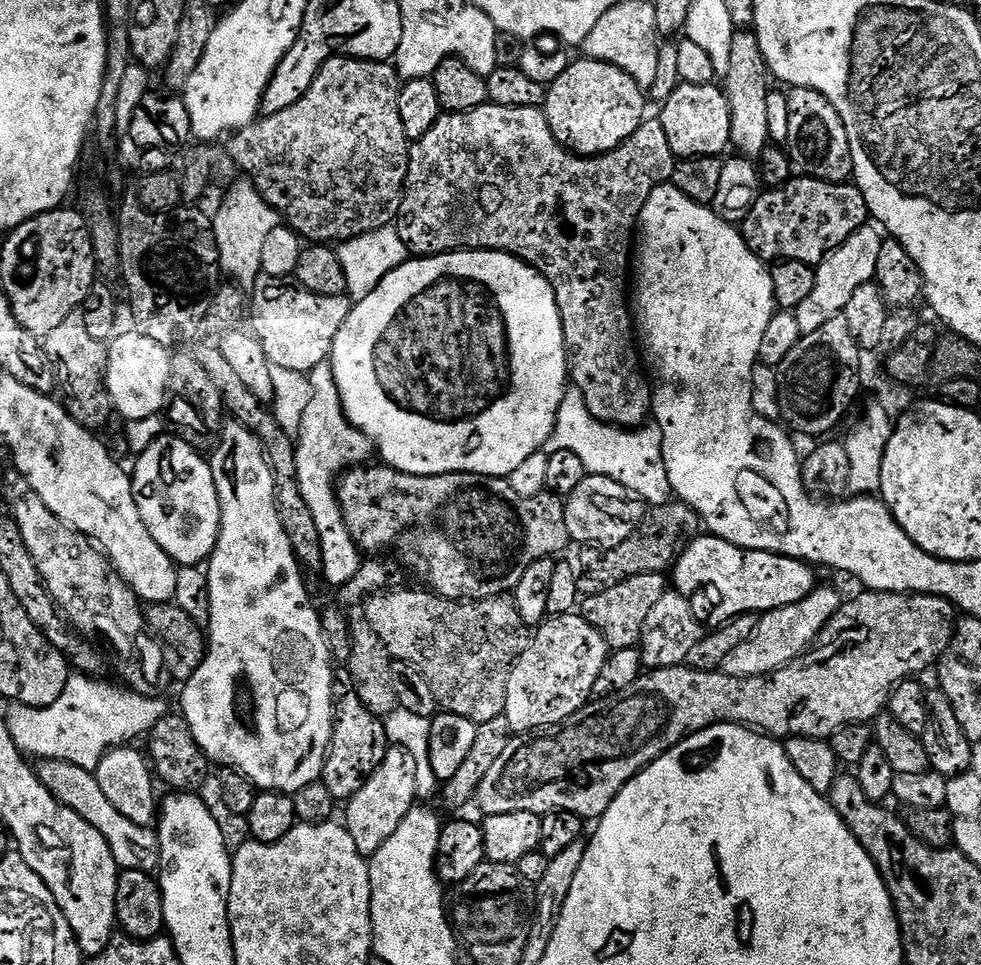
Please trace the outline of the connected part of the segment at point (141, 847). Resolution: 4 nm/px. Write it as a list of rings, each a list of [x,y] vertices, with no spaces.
[[[41,759],[35,765],[35,769],[46,790],[50,790],[50,794],[54,794],[58,802],[77,812],[83,820],[90,822],[90,826],[94,826],[94,830],[102,834],[102,838],[106,838],[106,842],[112,848],[112,856],[121,869],[129,868],[150,873],[155,873],[159,869],[159,835],[152,828],[143,828],[130,822],[126,814],[118,814],[118,810],[114,810],[114,805],[110,803],[110,798],[102,794],[102,786],[98,786],[96,777],[91,771],[72,765],[68,761],[45,759]]]

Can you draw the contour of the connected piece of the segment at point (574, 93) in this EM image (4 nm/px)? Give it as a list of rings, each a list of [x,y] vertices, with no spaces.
[[[573,59],[556,81],[547,85],[542,107],[554,138],[564,148],[577,156],[601,156],[629,140],[644,123],[646,92],[626,70],[614,64],[579,59]]]

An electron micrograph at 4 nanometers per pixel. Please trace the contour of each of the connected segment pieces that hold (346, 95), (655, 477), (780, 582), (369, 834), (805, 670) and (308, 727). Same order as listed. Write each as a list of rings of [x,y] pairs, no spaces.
[[[334,55],[318,70],[318,74],[314,78],[314,82],[310,86],[310,90],[306,90],[306,94],[302,94],[302,98],[298,98],[298,102],[294,102],[294,106],[290,106],[286,110],[278,110],[278,114],[273,116],[264,116],[263,118],[257,118],[248,124],[245,128],[239,129],[231,137],[232,140],[226,148],[227,155],[232,156],[236,163],[236,168],[241,173],[244,172],[245,177],[250,178],[250,182],[255,186],[258,191],[262,194],[262,198],[267,202],[274,211],[279,212],[281,217],[286,221],[287,227],[294,229],[301,238],[308,242],[343,242],[346,240],[352,240],[356,236],[361,236],[367,232],[376,232],[379,228],[387,228],[395,221],[396,217],[400,215],[400,204],[404,201],[404,183],[408,177],[408,158],[410,155],[410,141],[406,130],[402,130],[402,114],[398,114],[398,98],[400,97],[400,90],[402,87],[402,81],[400,79],[400,73],[396,71],[395,67],[391,63],[382,60],[357,60],[355,56],[337,56]]]
[[[568,386],[558,406],[556,425],[543,451],[570,450],[570,454],[578,454],[578,458],[582,458],[582,464],[589,474],[605,476],[626,486],[626,490],[639,496],[645,505],[666,504],[673,499],[674,493],[664,461],[664,435],[660,433],[659,427],[648,427],[620,428],[617,424],[604,424],[594,418],[594,414],[590,414],[577,388]]]
[[[700,534],[684,545],[681,553],[676,558],[676,563],[670,569],[670,580],[674,583],[675,591],[682,596],[695,597],[695,592],[703,588],[713,588],[724,599],[724,604],[732,614],[763,614],[775,608],[790,606],[806,598],[818,587],[813,565],[795,560],[789,556],[779,556],[773,552],[749,552],[746,548],[739,548],[726,542],[720,536]]]
[[[392,746],[380,769],[366,782],[366,786],[362,786],[362,790],[358,790],[358,794],[347,801],[348,833],[350,838],[354,838],[354,846],[358,846],[358,850],[366,858],[372,857],[386,842],[386,838],[390,838],[390,834],[394,834],[394,830],[402,826],[402,818],[406,818],[408,811],[417,803],[417,778],[418,766],[414,762],[414,754],[404,748]]]
[[[871,590],[861,591],[861,596],[857,600],[845,599],[839,610],[833,614],[832,620],[821,630],[816,641],[803,655],[792,660],[784,667],[771,672],[766,676],[731,676],[723,670],[715,672],[703,672],[697,668],[681,666],[679,668],[653,668],[645,671],[634,682],[634,686],[626,686],[624,692],[619,692],[616,696],[601,699],[599,702],[589,703],[587,706],[579,708],[573,716],[566,718],[559,727],[547,730],[537,730],[531,735],[516,734],[512,741],[506,746],[506,751],[499,756],[498,762],[490,766],[486,778],[478,786],[474,797],[475,803],[480,803],[481,813],[484,816],[494,814],[514,814],[515,812],[533,812],[534,815],[541,817],[548,812],[573,812],[585,818],[599,818],[603,816],[605,810],[614,802],[614,798],[624,787],[635,778],[646,765],[652,764],[662,754],[666,754],[674,746],[678,746],[688,736],[693,736],[695,732],[700,732],[704,728],[709,728],[715,724],[743,724],[753,730],[759,730],[773,738],[787,738],[789,736],[815,736],[817,738],[830,738],[842,726],[847,724],[868,724],[875,721],[876,717],[885,711],[892,689],[902,683],[903,680],[915,677],[916,672],[924,672],[928,667],[935,665],[948,649],[948,643],[952,641],[952,630],[958,619],[952,603],[942,599],[941,596],[927,596],[913,592],[905,594],[902,592],[874,592]]]
[[[235,422],[225,423],[219,436],[215,441],[216,449],[213,450],[212,456],[210,455],[212,472],[216,475],[216,489],[220,499],[220,533],[212,555],[206,561],[206,573],[209,580],[206,651],[202,666],[198,666],[198,670],[194,670],[194,678],[190,678],[183,685],[184,709],[182,709],[182,715],[184,721],[190,726],[198,746],[202,746],[202,750],[208,755],[209,761],[216,763],[217,760],[220,766],[237,769],[242,775],[247,776],[257,789],[295,794],[298,790],[302,790],[302,786],[317,783],[324,774],[328,747],[332,745],[334,723],[334,696],[332,700],[332,660],[334,661],[334,656],[326,639],[326,629],[322,623],[321,613],[316,613],[316,608],[312,605],[311,598],[308,597],[302,565],[296,558],[296,551],[290,546],[290,538],[286,538],[286,530],[282,530],[282,518],[276,509],[276,479],[258,438],[253,432]]]

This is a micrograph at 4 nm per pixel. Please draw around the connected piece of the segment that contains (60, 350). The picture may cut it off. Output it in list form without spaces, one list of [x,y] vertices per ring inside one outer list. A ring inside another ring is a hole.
[[[80,310],[66,314],[64,321],[43,337],[42,343],[46,354],[52,359],[59,391],[64,391],[64,407],[83,428],[100,430],[114,416],[112,399],[108,397],[108,389],[104,387],[108,369],[108,344],[86,331],[86,318]]]

